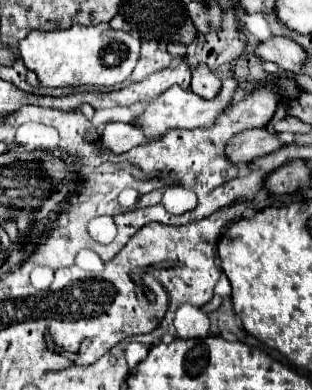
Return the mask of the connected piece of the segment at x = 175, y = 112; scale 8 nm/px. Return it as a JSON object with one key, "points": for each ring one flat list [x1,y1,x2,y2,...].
{"points":[[226,78,222,80,222,88,220,92,212,98,212,100,206,100,198,94,194,94,190,88,182,88,182,86,172,86,168,92,160,94,152,104,146,106,144,114,140,118,134,120,136,126,144,128,146,136,148,138,160,138,166,130,172,130,172,128,188,128,188,130,194,130,194,128,212,128,218,118,230,108,232,100,234,100,234,94,238,92,238,80,236,78]]}

